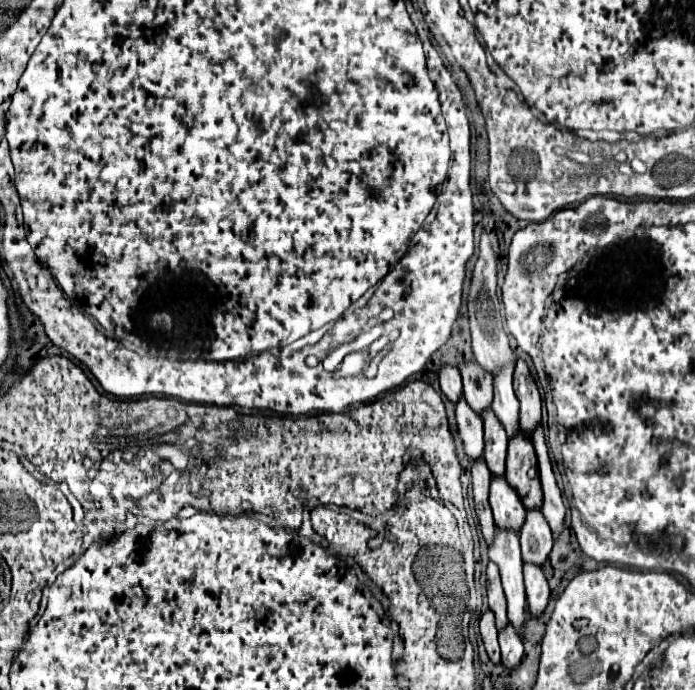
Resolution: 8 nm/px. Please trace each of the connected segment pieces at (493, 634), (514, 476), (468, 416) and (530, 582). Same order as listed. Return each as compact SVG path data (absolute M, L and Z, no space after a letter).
M487 610L483 616L481 616L481 638L483 638L483 644L485 644L485 650L489 654L489 658L497 664L501 658L499 658L499 642L497 642L497 626L495 626L495 614L491 610Z
M519 430L509 440L505 476L507 476L507 482L519 492L525 508L541 506L541 484L539 484L537 456L535 456L531 438L523 430Z
M461 396L455 404L457 424L459 424L459 436L463 440L465 454L471 458L477 458L483 454L483 420L477 416L477 412L465 402Z
M533 562L523 564L523 576L525 576L525 588L527 588L527 604L531 608L531 614L537 616L545 610L551 590L547 586L541 566L537 566Z

